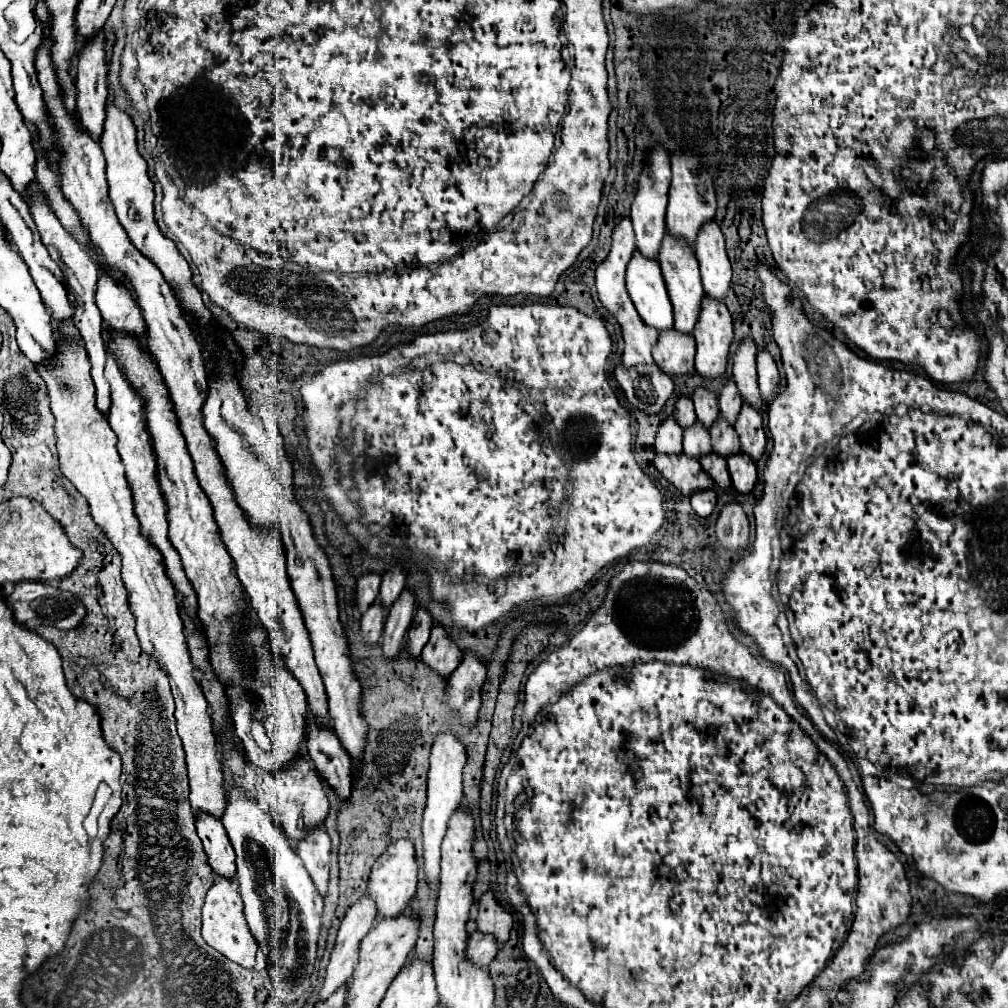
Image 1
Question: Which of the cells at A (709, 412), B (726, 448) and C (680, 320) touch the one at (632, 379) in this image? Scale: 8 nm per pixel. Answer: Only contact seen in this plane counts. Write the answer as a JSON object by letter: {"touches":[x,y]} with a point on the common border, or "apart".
{"A":"apart","B":"apart","C":"apart"}

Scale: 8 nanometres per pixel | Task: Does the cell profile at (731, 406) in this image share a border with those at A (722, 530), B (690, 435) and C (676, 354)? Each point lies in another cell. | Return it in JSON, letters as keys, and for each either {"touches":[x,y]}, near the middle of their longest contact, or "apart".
{"A":"apart","B":"apart","C":"apart"}

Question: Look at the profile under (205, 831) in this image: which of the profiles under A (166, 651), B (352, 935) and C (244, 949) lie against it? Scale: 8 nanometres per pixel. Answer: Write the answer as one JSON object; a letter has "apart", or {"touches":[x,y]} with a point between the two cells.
{"A":{"touches":[209,815]},"B":"apart","C":{"touches":[225,877]}}

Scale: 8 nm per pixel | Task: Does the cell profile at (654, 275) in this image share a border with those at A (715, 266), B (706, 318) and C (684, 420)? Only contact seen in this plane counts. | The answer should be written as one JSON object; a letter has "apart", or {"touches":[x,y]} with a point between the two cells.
{"A":"apart","B":"apart","C":"apart"}

